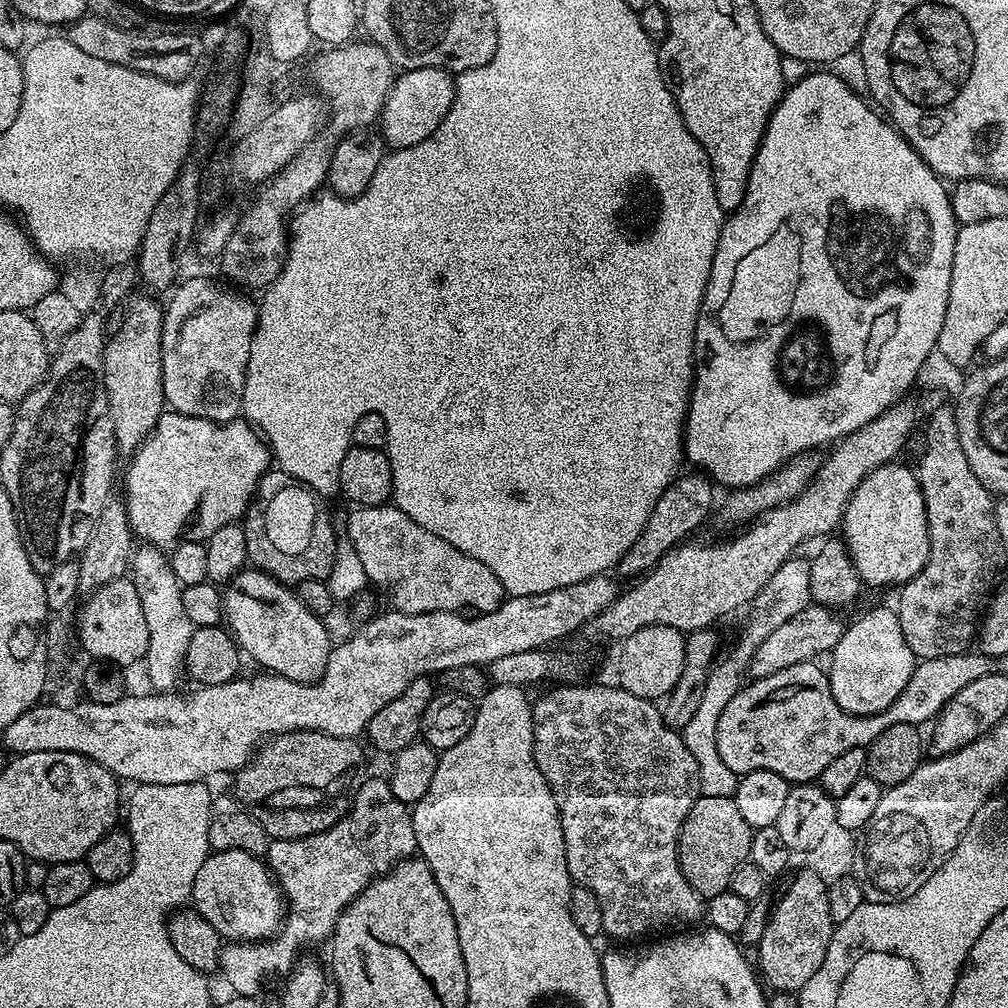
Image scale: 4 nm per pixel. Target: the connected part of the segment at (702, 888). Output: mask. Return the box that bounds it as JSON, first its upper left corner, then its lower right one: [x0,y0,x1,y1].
[678,796,753,898]

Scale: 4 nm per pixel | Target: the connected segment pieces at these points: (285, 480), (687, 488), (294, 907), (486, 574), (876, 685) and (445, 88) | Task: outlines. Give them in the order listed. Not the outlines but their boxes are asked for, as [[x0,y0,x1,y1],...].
[[242,470,308,586],[618,474,714,578],[219,779,417,998],[347,503,504,614],[826,608,918,716],[378,68,456,149]]

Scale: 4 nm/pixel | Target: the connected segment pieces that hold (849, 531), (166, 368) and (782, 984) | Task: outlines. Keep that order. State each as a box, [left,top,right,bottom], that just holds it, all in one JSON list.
[[842,463,928,587],[162,274,258,422],[758,870,834,993]]

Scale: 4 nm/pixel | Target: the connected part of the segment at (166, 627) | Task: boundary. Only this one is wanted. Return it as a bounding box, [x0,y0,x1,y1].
[130,546,194,691]

